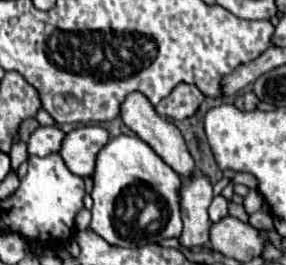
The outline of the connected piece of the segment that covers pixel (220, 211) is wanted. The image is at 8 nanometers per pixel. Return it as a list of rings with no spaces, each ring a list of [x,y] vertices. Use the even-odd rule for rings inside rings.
[[[214,196],[208,214],[210,214],[212,222],[220,222],[222,218],[226,218],[228,216],[228,202],[226,202],[226,198],[224,196]]]

